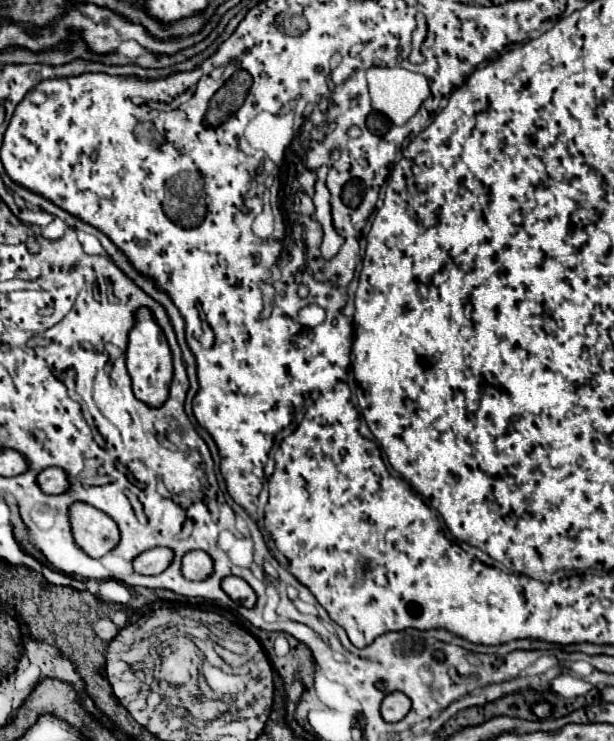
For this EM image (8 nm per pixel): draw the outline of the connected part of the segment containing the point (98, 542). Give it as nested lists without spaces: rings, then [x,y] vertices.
[[[72,503],[68,517],[72,537],[88,557],[100,559],[120,541],[118,525],[106,513],[88,503]]]

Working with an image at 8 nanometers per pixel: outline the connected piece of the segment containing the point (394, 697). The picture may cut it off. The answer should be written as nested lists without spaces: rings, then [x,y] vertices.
[[[400,691],[386,695],[382,701],[382,707],[380,707],[380,715],[388,723],[398,723],[400,719],[404,719],[408,715],[408,711],[410,711],[410,699]]]

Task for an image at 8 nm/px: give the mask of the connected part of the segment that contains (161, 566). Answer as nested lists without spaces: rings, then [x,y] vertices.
[[[154,547],[154,549],[148,549],[148,551],[140,553],[138,557],[134,557],[132,567],[136,573],[142,573],[142,575],[158,575],[170,565],[170,561],[172,561],[170,549]]]

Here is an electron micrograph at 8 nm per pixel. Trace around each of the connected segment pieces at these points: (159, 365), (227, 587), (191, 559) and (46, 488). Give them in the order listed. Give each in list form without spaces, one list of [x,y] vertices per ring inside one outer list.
[[[146,307],[138,309],[136,313],[136,325],[130,331],[130,339],[128,339],[126,365],[132,377],[136,399],[144,401],[148,407],[154,407],[154,409],[164,405],[164,401],[168,399],[168,389],[172,381],[172,355],[170,355],[170,347],[162,329],[158,327],[158,323],[154,321],[152,313]]]
[[[224,577],[224,581],[220,581],[220,587],[224,589],[224,593],[230,599],[240,603],[242,607],[254,607],[256,593],[252,591],[252,587],[244,579],[240,579],[240,577]]]
[[[188,551],[182,557],[182,575],[190,581],[206,579],[212,573],[212,559],[204,551]]]
[[[48,467],[48,469],[40,471],[36,477],[36,483],[40,485],[40,489],[44,493],[50,493],[50,495],[58,495],[68,489],[68,477],[58,467]]]

